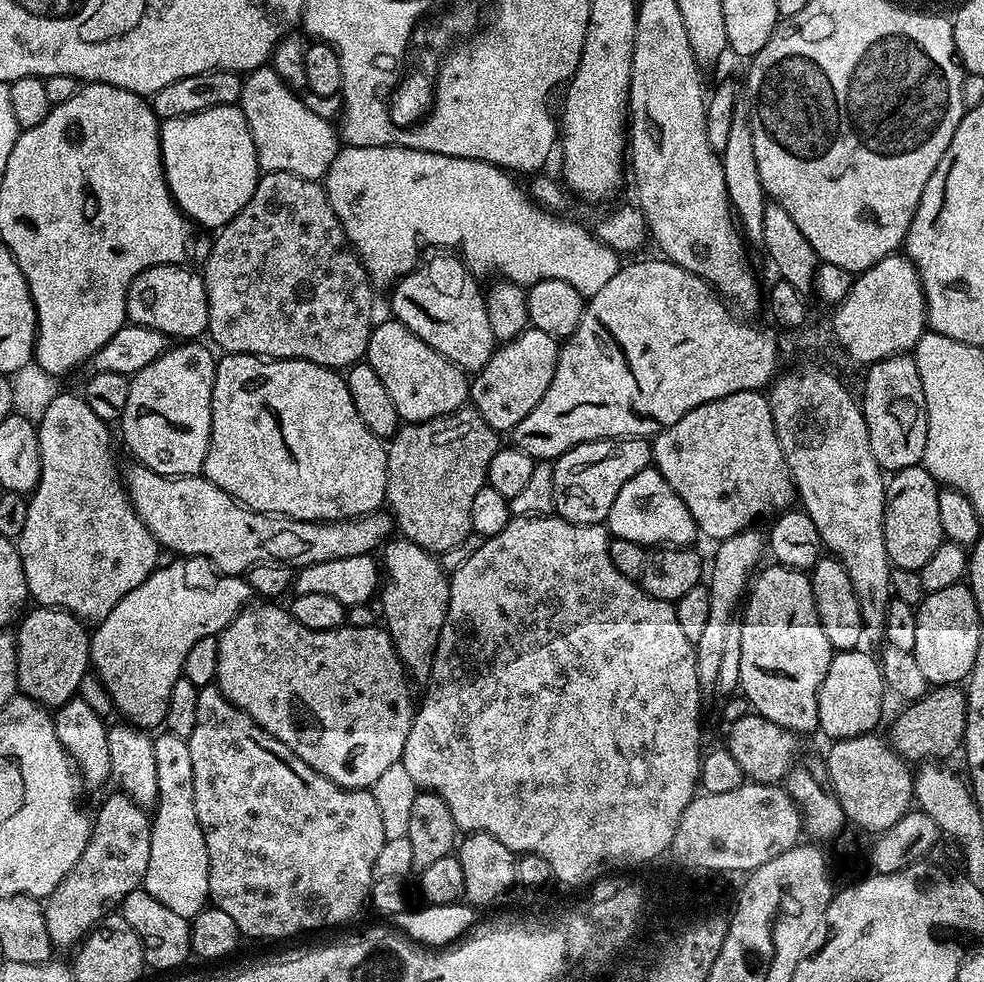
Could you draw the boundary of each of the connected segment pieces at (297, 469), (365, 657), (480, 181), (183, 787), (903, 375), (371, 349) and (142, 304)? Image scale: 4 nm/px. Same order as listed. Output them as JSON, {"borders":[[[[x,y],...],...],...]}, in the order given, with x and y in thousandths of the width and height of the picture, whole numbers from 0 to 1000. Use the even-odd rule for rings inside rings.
{"borders":[[[[249,358],[228,360],[220,368],[220,384],[215,398],[215,433],[213,450],[205,478],[207,488],[234,503],[244,513],[260,521],[275,521],[283,525],[298,525],[301,530],[355,530],[358,525],[371,525],[391,512],[394,499],[394,458],[391,449],[381,444],[360,418],[353,386],[345,378],[328,375],[314,367],[274,367],[267,363],[251,363]]],[[[280,613],[257,614],[249,617],[240,624],[238,630],[228,640],[221,651],[222,676],[217,691],[218,700],[242,723],[249,725],[269,751],[277,749],[289,762],[294,762],[306,775],[308,781],[318,782],[324,790],[329,790],[335,796],[339,796],[346,802],[377,803],[389,787],[396,780],[408,777],[411,761],[413,760],[413,747],[417,747],[421,717],[415,714],[415,701],[411,679],[407,677],[404,666],[400,662],[398,652],[389,638],[360,640],[351,637],[339,642],[319,642],[310,635],[304,635],[298,629],[292,618],[284,619]]],[[[400,146],[386,149],[364,149],[363,151],[347,150],[341,156],[339,165],[335,165],[333,175],[327,180],[327,186],[335,210],[343,222],[343,226],[350,232],[352,242],[357,246],[358,254],[362,256],[363,261],[366,262],[366,269],[370,272],[375,286],[383,294],[390,292],[393,294],[395,291],[401,290],[405,282],[414,281],[420,273],[424,272],[423,253],[429,251],[444,255],[462,255],[473,266],[484,265],[485,271],[490,276],[505,277],[506,280],[512,281],[508,283],[517,289],[540,291],[552,285],[570,285],[571,287],[579,287],[579,291],[583,291],[583,295],[587,295],[595,303],[601,303],[604,299],[608,299],[608,295],[612,295],[612,291],[616,291],[616,287],[620,287],[620,283],[624,283],[624,279],[628,279],[628,275],[632,272],[632,265],[628,258],[620,251],[613,248],[599,233],[598,237],[596,233],[588,232],[585,228],[572,228],[571,225],[565,224],[569,222],[550,212],[534,192],[532,196],[519,182],[523,183],[513,172],[502,169],[498,165],[430,155],[421,151],[411,151],[408,147]]],[[[170,743],[163,747],[154,755],[157,781],[161,783],[161,813],[153,832],[152,882],[148,882],[144,903],[147,908],[161,914],[165,923],[194,938],[213,921],[209,853],[205,853],[205,841],[201,841],[201,829],[197,825],[196,785],[193,784],[191,755]]],[[[923,360],[901,363],[898,367],[889,367],[881,372],[878,383],[878,429],[884,442],[884,458],[892,470],[892,475],[899,482],[905,483],[935,473],[941,458],[941,438],[943,437],[943,423],[941,422],[941,405],[937,401],[937,385],[933,381],[930,366]]],[[[393,324],[378,334],[378,339],[374,345],[374,356],[372,369],[388,385],[388,393],[392,393],[392,398],[396,405],[400,405],[400,418],[404,418],[408,429],[417,432],[428,432],[434,428],[440,428],[446,424],[452,424],[458,420],[464,420],[466,415],[473,414],[478,407],[478,387],[471,375],[464,371],[459,371],[445,356],[433,352],[429,344],[425,344],[401,324]]],[[[162,269],[141,277],[132,287],[128,299],[129,325],[145,334],[164,338],[168,344],[191,348],[206,343],[213,324],[211,300],[206,280],[193,274],[185,269]]]]}

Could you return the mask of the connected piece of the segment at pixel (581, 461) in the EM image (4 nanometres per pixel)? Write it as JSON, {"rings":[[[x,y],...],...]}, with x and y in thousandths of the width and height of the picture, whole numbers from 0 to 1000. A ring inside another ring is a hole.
{"rings":[[[654,446],[601,448],[579,456],[561,473],[564,524],[584,534],[614,534],[628,499],[662,473],[663,453]]]}

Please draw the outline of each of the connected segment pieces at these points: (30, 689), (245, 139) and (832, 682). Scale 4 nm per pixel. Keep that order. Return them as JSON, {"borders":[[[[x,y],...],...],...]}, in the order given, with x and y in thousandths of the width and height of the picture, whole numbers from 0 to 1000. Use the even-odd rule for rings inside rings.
{"borders":[[[[37,617],[34,620],[24,632],[19,632],[20,641],[15,641],[14,644],[16,699],[36,717],[44,717],[46,721],[56,723],[80,706],[77,704],[80,703],[85,687],[90,687],[91,644],[79,628],[62,619]]],[[[240,106],[210,110],[163,127],[163,156],[175,202],[196,223],[223,234],[254,206],[266,172],[248,114]]],[[[867,662],[864,664],[850,664],[843,678],[839,682],[839,690],[835,690],[835,699],[831,707],[831,735],[832,744],[842,749],[842,755],[849,756],[860,752],[872,752],[891,744],[894,728],[898,725],[898,705],[900,698],[898,686],[894,682],[894,675],[882,662]]]]}

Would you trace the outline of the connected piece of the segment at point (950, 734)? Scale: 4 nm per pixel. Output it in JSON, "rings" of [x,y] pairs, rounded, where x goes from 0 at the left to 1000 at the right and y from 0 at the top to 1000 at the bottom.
{"rings":[[[965,697],[948,700],[938,712],[930,713],[920,721],[923,722],[903,739],[900,748],[901,757],[916,774],[939,776],[944,772],[953,772],[955,768],[963,770],[979,759],[984,715],[975,700]]]}

